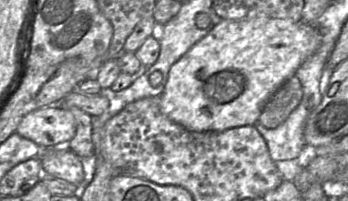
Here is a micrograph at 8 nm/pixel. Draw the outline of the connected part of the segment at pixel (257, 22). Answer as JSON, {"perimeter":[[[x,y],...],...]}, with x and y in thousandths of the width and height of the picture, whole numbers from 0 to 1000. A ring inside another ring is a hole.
{"perimeter":[[[770,80],[638,95],[491,333],[460,478],[460,552],[555,657],[733,622],[761,512],[920,214],[914,149],[865,100]]]}

